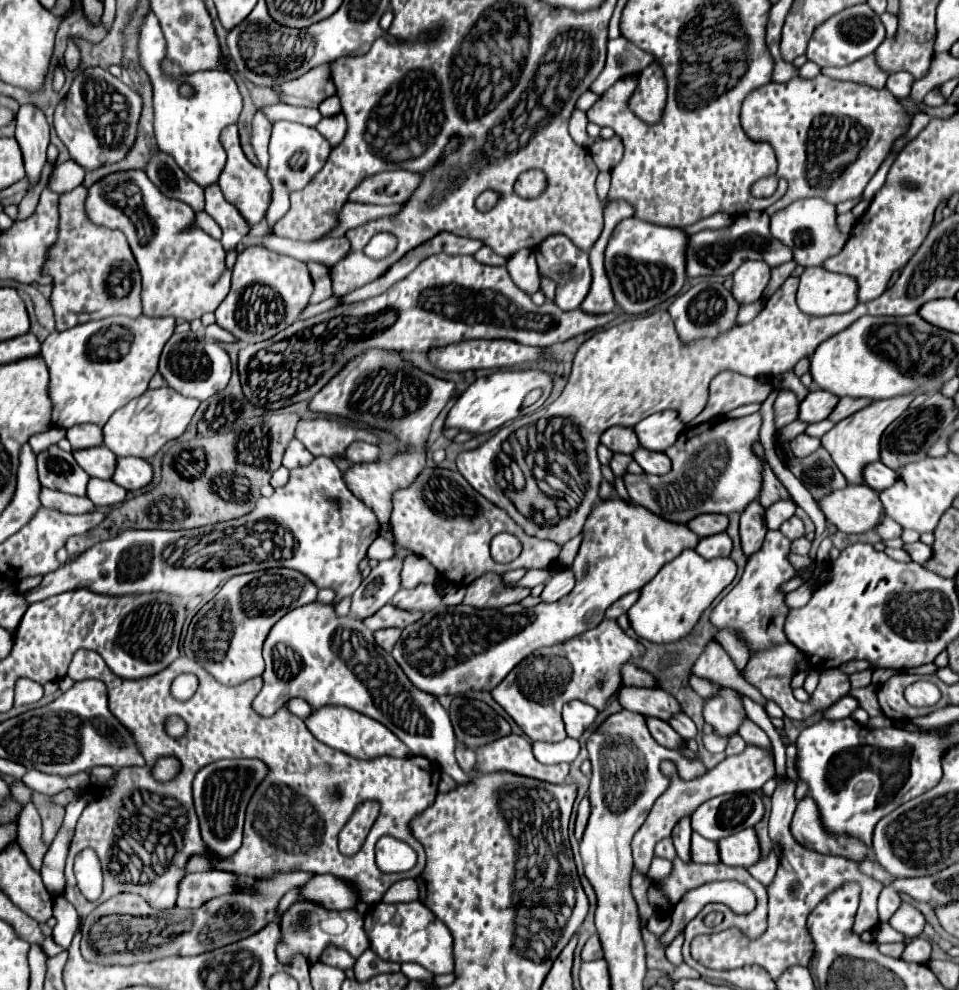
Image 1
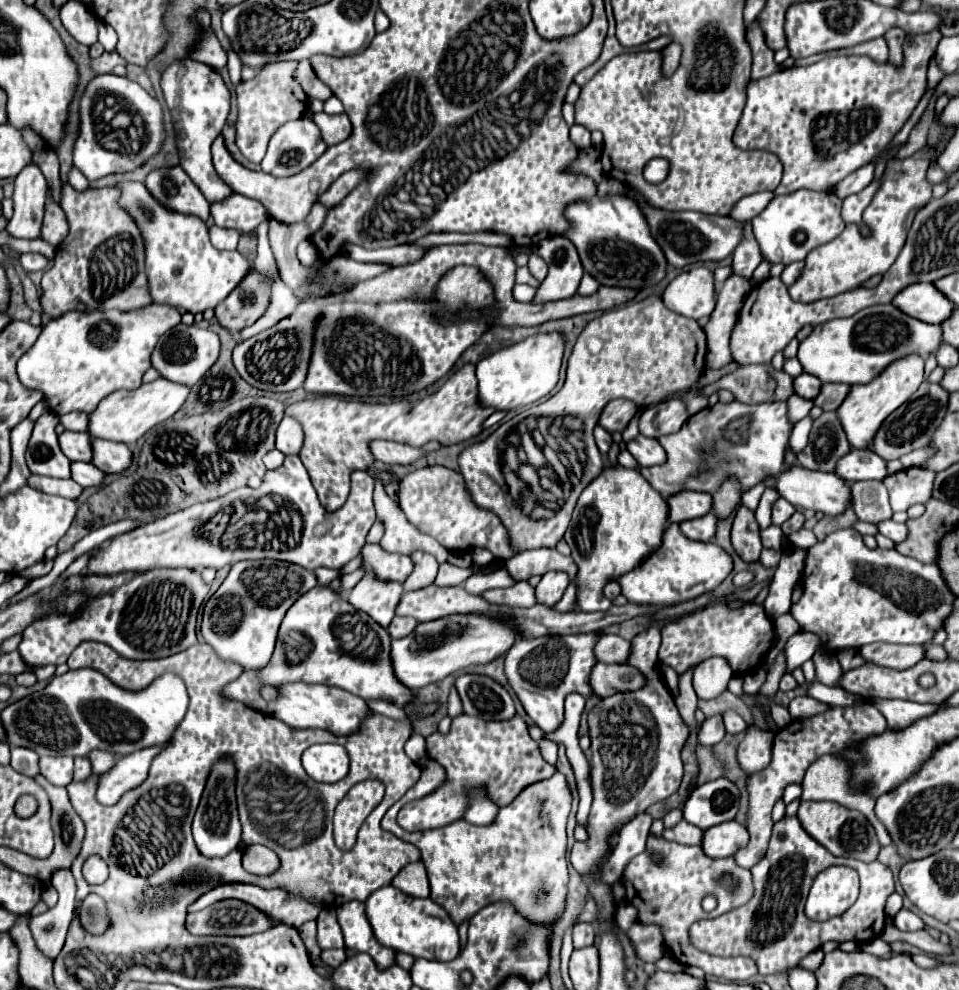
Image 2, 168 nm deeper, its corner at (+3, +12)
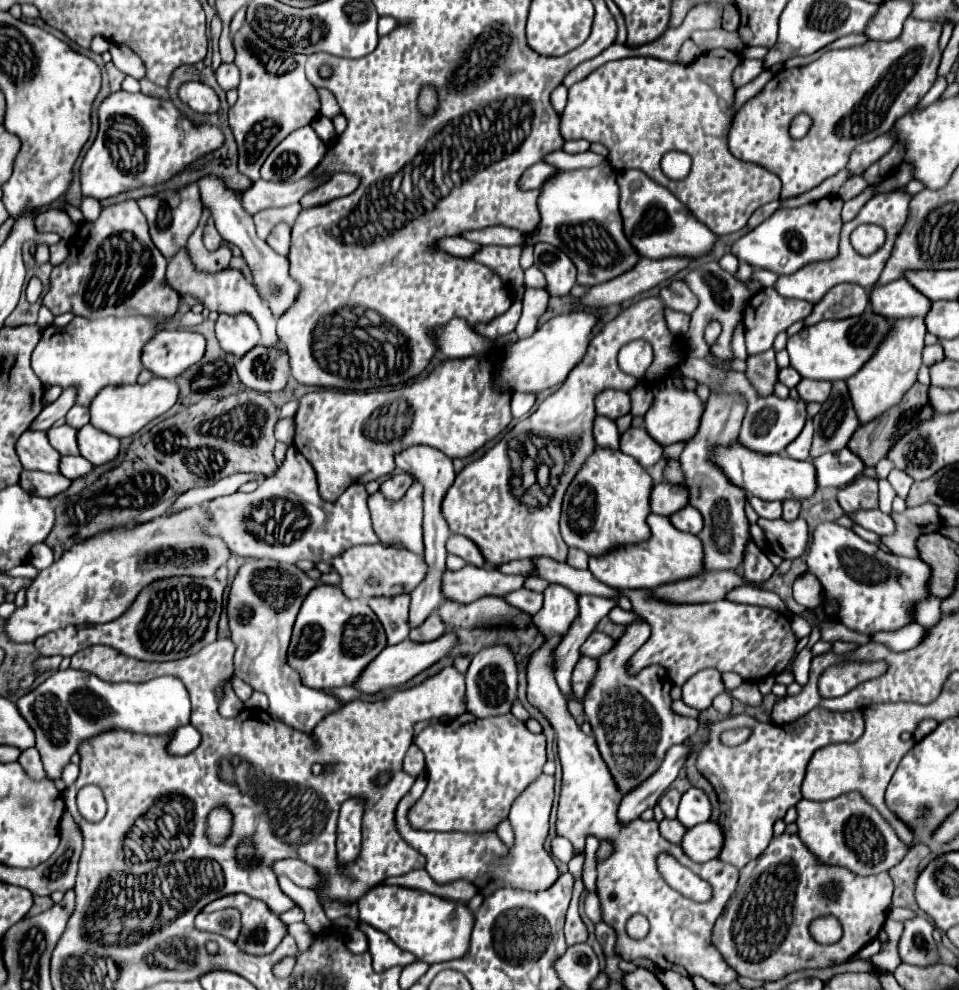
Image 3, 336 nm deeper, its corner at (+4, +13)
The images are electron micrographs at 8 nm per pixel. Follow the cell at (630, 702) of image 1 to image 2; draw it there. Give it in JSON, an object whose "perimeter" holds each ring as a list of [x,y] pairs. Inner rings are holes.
{"perimeter":[[[597,663],[591,669],[589,675],[589,685],[593,695],[597,697],[607,697],[615,695],[619,691],[635,691],[645,685],[645,677],[629,665],[607,665],[607,663]]]}

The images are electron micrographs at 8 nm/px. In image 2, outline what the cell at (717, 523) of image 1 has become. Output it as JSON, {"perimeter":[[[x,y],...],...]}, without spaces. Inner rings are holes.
{"perimeter":[[[683,491],[675,493],[667,499],[669,505],[669,521],[671,523],[681,523],[687,519],[701,517],[711,511],[711,495],[709,493],[699,493],[699,491]]]}

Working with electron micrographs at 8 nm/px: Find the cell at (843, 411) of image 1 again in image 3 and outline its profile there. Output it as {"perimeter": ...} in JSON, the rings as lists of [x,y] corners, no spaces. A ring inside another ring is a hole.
{"perimeter":[[[802,380],[798,386],[796,386],[798,394],[802,400],[810,402],[826,402],[828,396],[830,396],[830,390],[832,390],[832,382],[820,382],[820,380]]]}

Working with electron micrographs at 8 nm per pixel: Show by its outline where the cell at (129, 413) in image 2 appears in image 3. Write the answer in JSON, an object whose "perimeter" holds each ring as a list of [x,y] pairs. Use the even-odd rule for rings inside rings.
{"perimeter":[[[152,378],[146,384],[124,384],[124,386],[108,386],[98,392],[98,396],[90,404],[90,424],[98,430],[126,438],[142,430],[148,422],[162,416],[170,410],[178,400],[178,384],[168,378]]]}

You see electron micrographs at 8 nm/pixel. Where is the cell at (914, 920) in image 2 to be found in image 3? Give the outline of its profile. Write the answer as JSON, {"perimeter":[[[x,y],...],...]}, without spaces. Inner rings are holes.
{"perimeter":[[[924,916],[904,920],[904,932],[898,942],[902,962],[916,964],[916,966],[928,966],[938,962],[932,930],[934,926]]]}

